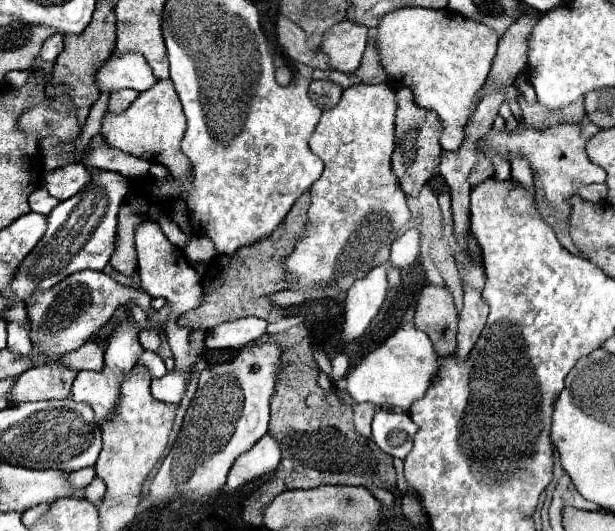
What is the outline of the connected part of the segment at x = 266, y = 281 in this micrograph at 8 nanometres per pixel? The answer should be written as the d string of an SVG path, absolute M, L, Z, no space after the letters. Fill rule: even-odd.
M303 192L303 196L293 204L291 212L283 218L283 224L267 238L257 240L253 244L241 246L235 254L227 256L217 256L215 264L219 264L217 274L211 278L211 282L203 284L203 300L201 306L185 312L179 316L177 324L183 328L189 328L191 332L211 332L215 326L223 322L231 322L235 318L245 318L245 316L257 316L267 320L269 312L273 310L273 300L271 294L289 290L295 286L295 276L287 272L285 268L285 258L289 252L293 252L295 244L303 238L305 226L307 226L307 210L311 204L311 192Z

